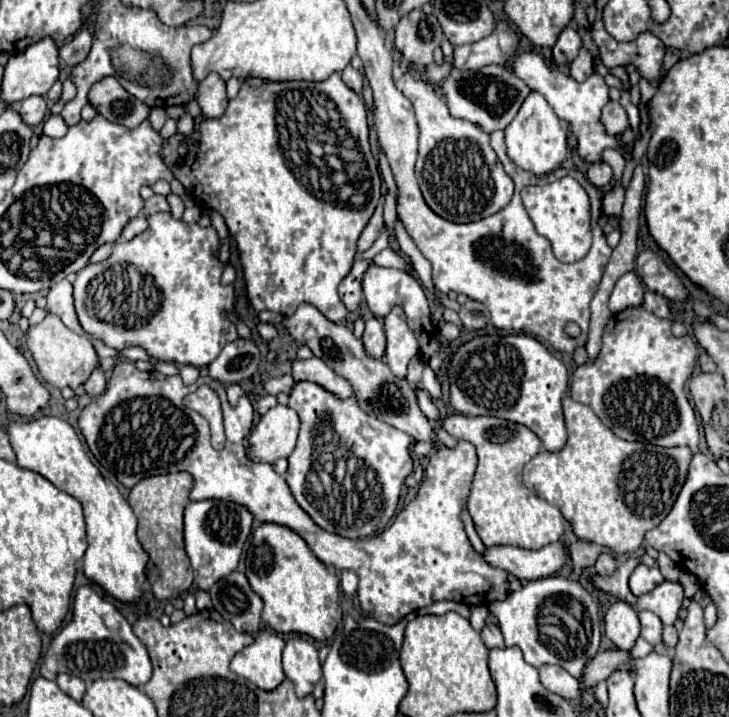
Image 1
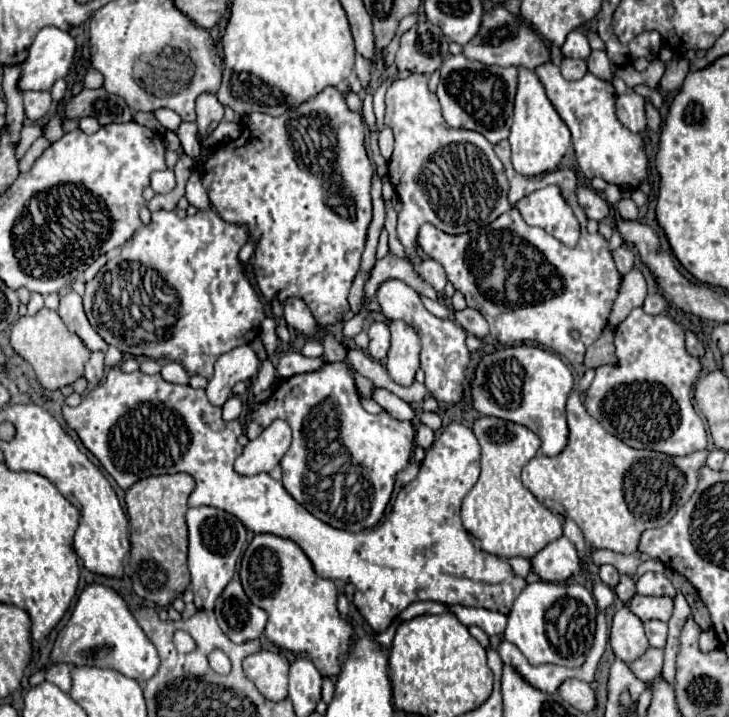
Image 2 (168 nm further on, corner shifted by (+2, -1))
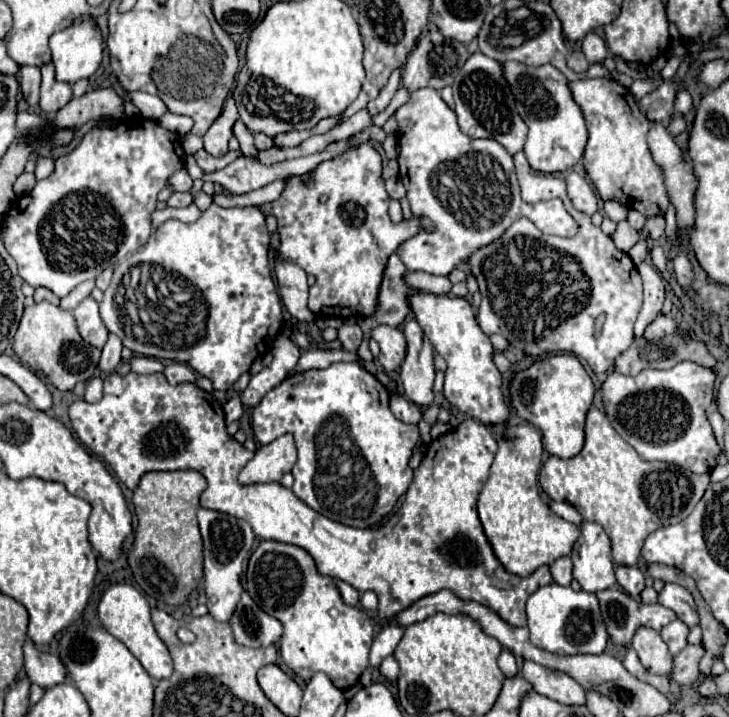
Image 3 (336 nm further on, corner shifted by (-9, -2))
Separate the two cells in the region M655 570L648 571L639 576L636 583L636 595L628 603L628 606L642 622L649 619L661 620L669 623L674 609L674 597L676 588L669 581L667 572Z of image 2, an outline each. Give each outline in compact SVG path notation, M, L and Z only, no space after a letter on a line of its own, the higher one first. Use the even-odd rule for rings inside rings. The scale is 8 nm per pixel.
M655 570L648 571L639 576L636 583L636 594L644 596L669 596L672 599L676 597L676 588L674 584L669 581L667 572Z
M636 594L628 603L628 606L642 622L649 619L661 620L669 623L674 609L674 599L669 596L644 596Z

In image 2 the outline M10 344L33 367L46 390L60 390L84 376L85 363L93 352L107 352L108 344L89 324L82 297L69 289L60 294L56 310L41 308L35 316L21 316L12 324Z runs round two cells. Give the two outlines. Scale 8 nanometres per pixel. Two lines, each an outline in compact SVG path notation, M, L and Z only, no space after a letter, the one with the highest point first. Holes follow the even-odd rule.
M63 290L56 312L68 330L77 334L91 353L107 352L108 344L89 324L83 309L82 297L77 292Z
M41 308L35 316L21 316L12 324L10 344L19 356L33 367L46 390L60 390L84 376L85 363L91 352L77 334L68 330L56 310Z

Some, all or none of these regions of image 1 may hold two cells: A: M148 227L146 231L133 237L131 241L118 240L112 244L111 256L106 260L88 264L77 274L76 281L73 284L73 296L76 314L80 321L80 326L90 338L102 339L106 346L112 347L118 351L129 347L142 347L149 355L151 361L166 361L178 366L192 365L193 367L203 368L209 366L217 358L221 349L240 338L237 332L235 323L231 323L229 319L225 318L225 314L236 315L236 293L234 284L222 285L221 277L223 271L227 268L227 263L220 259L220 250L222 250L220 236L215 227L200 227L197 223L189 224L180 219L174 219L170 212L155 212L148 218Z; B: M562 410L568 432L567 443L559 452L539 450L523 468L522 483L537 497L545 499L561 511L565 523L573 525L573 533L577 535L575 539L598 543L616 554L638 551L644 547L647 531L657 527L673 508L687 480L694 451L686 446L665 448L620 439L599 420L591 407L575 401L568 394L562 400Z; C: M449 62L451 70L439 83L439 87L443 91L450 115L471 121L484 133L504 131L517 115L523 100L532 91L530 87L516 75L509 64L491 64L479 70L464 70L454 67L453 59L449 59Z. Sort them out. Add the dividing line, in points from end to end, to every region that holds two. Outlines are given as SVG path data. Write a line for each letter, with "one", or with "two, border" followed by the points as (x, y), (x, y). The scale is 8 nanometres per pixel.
A: one
B: one
C: one

